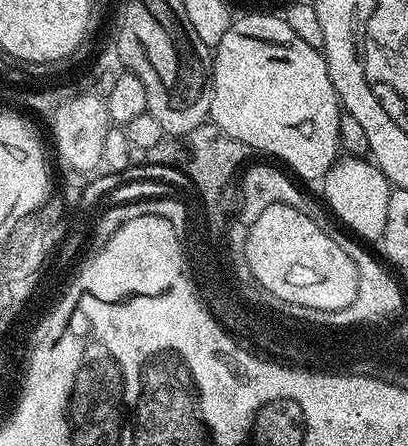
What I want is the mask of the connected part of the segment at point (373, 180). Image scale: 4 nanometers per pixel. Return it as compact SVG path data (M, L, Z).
M339 157L328 169L320 186L326 194L325 206L347 232L370 245L381 240L384 224L388 221L388 197L392 185L373 161L366 157Z

